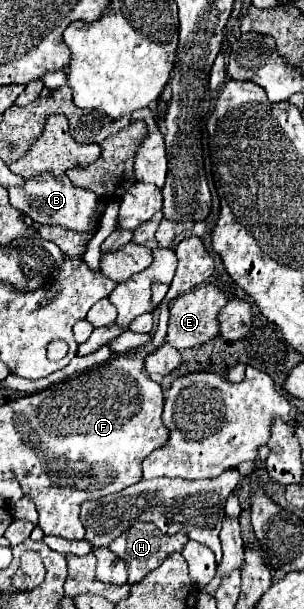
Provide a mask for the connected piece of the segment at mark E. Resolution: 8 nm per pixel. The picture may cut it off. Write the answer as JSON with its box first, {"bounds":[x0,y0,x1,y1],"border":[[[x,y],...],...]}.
{"bounds":[167,283,229,351],"border":[[[203,283],[183,295],[179,295],[175,301],[171,301],[169,307],[169,331],[167,331],[167,343],[173,345],[177,351],[203,345],[211,341],[219,333],[219,321],[217,313],[219,309],[229,301],[229,295],[219,291],[213,283]]]}

